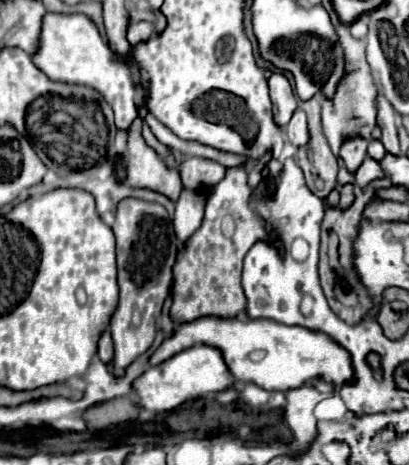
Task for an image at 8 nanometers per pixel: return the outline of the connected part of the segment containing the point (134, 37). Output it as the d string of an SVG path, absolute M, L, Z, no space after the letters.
M133 22L129 26L129 32L127 32L127 38L131 44L139 42L139 40L147 40L149 36L153 34L153 26L149 22Z

